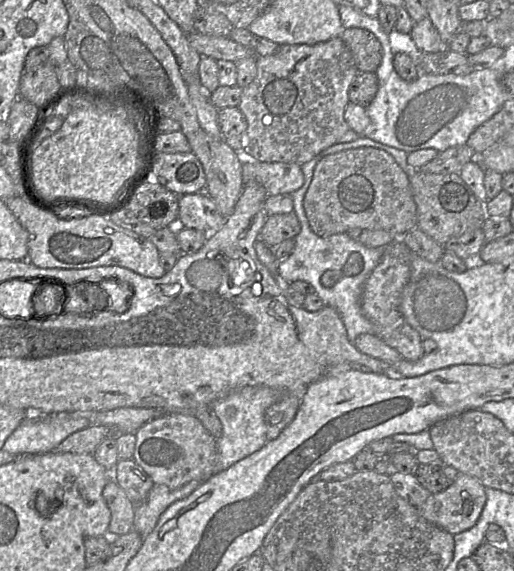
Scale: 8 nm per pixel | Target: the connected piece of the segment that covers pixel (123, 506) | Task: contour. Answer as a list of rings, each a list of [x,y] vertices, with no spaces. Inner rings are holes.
[[[112,479],[106,484],[102,495],[111,513],[107,532],[124,535],[133,530],[135,506],[124,490]]]

